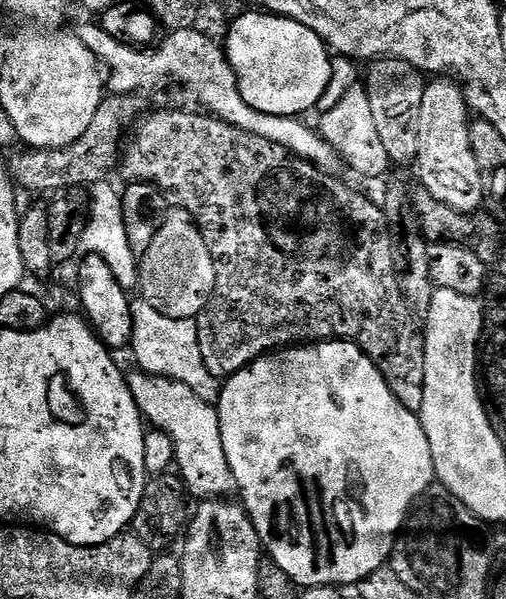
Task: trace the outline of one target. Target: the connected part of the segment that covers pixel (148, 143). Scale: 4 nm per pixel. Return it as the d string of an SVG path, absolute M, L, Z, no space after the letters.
M173 108L167 109L166 112L151 112L142 115L139 123L132 129L119 156L119 173L121 172L122 181L125 182L154 184L164 194L166 205L187 210L187 214L191 214L191 218L199 226L207 242L207 250L211 250L211 258L215 262L215 290L207 306L196 319L199 354L203 354L203 366L207 366L209 373L221 382L274 350L285 350L290 346L304 346L327 340L350 340L351 343L360 346L361 352L367 354L371 362L375 362L387 386L391 386L391 394L395 394L395 398L399 398L399 402L403 402L407 410L420 413L425 385L425 337L418 321L417 324L413 321L415 319L413 309L399 290L391 234L384 207L378 201L376 204L375 201L368 200L363 193L348 188L343 181L337 180L341 178L334 173L325 172L314 164L308 164L306 160L294 156L283 146L267 138L259 138L247 130L239 130L212 114L202 114L200 111L176 112Z

